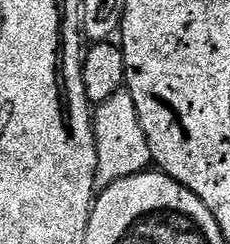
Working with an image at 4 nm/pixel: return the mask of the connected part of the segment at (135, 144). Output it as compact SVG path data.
M129 90L116 91L111 97L101 99L98 104L93 115L93 136L97 142L97 185L104 189L123 177L150 170L153 154L147 133L143 133L143 125L139 121L135 97Z

